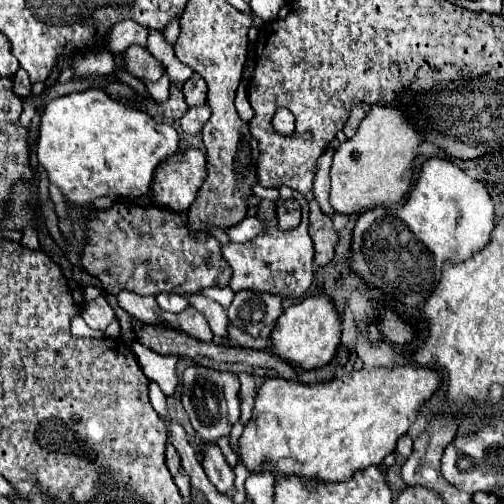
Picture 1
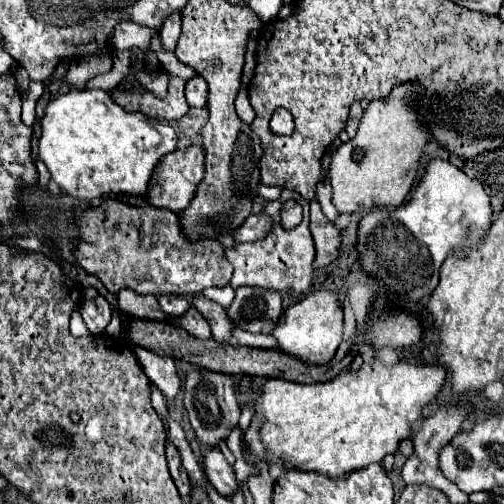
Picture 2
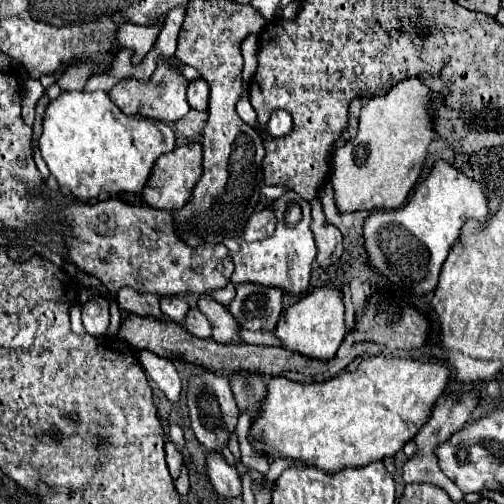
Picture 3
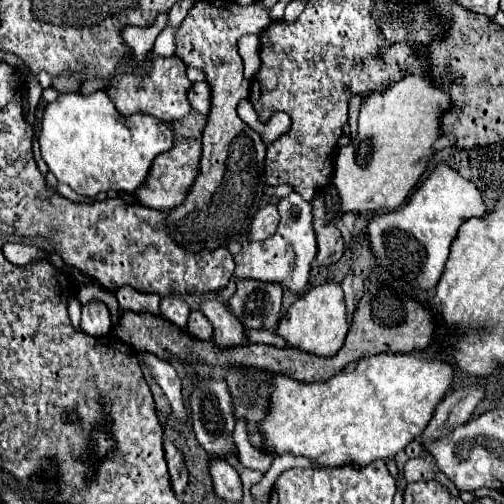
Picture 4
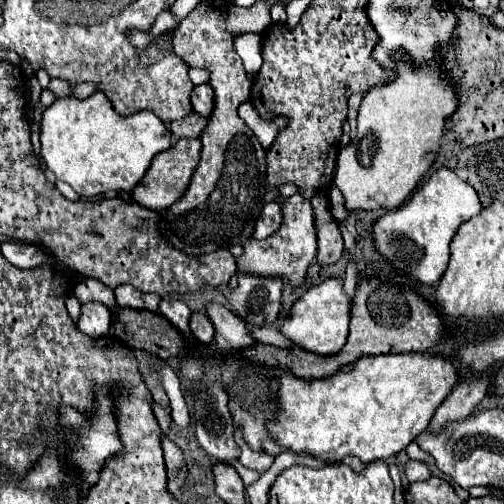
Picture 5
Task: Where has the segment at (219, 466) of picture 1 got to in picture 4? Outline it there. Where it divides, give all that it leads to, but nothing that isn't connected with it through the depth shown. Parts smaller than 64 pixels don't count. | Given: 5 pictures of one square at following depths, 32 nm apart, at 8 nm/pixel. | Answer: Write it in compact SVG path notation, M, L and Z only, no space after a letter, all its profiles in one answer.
M220 458L210 460L210 476L214 482L216 494L226 502L240 502L242 500L242 482L236 468L226 464Z

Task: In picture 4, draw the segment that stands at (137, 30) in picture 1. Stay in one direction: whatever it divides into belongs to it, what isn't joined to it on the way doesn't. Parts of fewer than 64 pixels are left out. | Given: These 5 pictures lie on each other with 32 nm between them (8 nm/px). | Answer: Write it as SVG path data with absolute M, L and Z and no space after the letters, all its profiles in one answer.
M160 14L156 24L148 26L148 28L140 28L140 26L122 28L122 40L128 48L132 48L136 64L142 64L142 60L146 58L146 52L150 50L150 44L156 40L156 36L162 32L162 28L166 24L168 24L168 14Z

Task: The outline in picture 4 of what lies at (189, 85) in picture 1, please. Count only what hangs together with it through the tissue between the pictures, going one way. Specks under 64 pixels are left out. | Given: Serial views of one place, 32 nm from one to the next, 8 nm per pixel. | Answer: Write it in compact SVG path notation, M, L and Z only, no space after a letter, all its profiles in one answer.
M196 82L196 84L192 84L192 88L188 90L190 106L192 106L196 112L202 112L202 114L208 114L208 96L210 96L210 88L208 88L206 82Z

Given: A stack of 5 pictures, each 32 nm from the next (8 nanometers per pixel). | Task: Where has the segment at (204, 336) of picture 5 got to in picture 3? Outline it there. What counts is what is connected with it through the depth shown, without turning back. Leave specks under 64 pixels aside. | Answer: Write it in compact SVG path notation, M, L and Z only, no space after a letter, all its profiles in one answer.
M196 308L188 310L188 314L186 314L186 318L184 318L184 328L186 328L190 334L198 336L198 338L210 338L210 334L212 334L206 316L200 314Z

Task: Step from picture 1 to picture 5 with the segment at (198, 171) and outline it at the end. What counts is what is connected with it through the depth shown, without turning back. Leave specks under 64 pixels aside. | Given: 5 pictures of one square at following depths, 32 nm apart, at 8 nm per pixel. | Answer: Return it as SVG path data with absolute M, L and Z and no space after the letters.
M180 138L176 144L172 144L170 150L160 152L152 160L152 166L148 168L144 180L134 188L134 192L132 192L134 200L152 210L168 210L168 206L178 202L182 198L182 194L188 190L192 172L196 170L198 160L200 160L200 150L202 150L202 144L198 138Z

